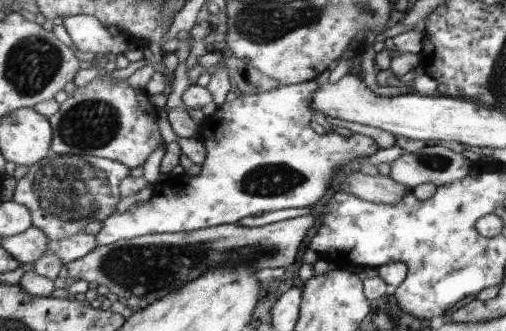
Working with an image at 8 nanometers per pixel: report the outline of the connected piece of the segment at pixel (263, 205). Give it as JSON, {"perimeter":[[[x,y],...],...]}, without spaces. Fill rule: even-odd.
{"perimeter":[[[312,79],[294,85],[276,87],[270,91],[252,95],[240,94],[236,99],[217,106],[214,113],[200,129],[198,139],[206,148],[206,158],[201,173],[188,175],[170,174],[153,188],[152,198],[141,205],[133,205],[124,213],[115,213],[102,220],[102,228],[95,235],[99,246],[114,244],[120,240],[133,240],[152,234],[196,232],[218,225],[238,224],[242,217],[257,216],[282,209],[314,206],[326,197],[332,181],[332,171],[342,163],[364,155],[371,156],[380,147],[373,138],[359,133],[344,136],[334,132],[318,134],[308,123],[307,104],[318,89],[321,80]]]}

